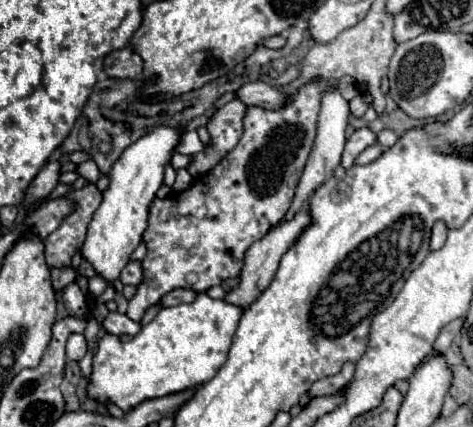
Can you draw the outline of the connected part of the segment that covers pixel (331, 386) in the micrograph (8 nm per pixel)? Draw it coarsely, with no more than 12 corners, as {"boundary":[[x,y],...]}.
{"boundary":[[345,362],[341,372],[317,380],[309,394],[329,396],[353,380],[355,364]]}

